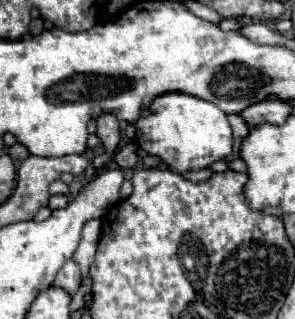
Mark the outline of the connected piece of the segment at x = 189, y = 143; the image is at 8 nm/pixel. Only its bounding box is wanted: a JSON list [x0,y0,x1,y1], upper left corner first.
[134,91,232,173]

